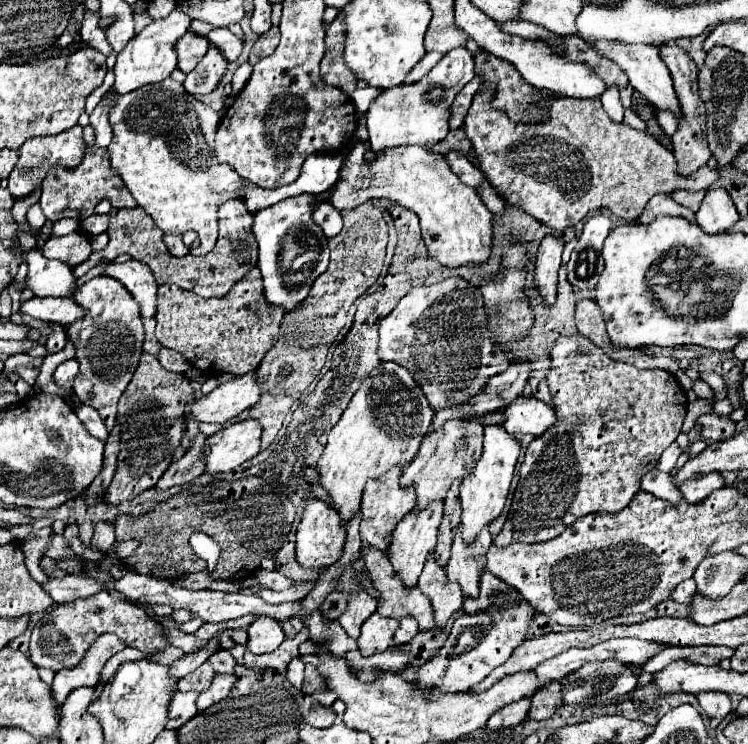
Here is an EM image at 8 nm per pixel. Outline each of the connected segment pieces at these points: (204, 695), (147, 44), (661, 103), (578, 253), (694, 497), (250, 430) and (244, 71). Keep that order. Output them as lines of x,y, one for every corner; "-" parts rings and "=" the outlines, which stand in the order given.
216,674
216,676
212,678
212,686
210,686
208,690
200,692
198,702
196,702
198,710
204,712
204,710
210,708
212,704
224,700
224,698
232,692
234,682
236,682
236,676
230,676
230,674
=
176,8
168,18
152,22
142,32
138,32
126,44
126,48
118,54
118,60
114,66
114,72
116,72
116,82
112,86
114,92
126,94
144,84
156,84
168,78
176,68
176,42
184,32
188,32
188,28
190,28
190,18
=
606,46
606,50
602,50
602,56
608,56
612,62
616,62
630,78
632,88
638,90
642,96
646,96
646,100
650,104
654,104
658,110
672,112
676,118
682,116
670,72
668,72
666,64
660,60
658,50
654,50
654,46
=
594,216
584,224
582,236
568,262
568,282
580,290
592,290
602,272
602,242
610,232
608,216
=
706,474
702,478
692,478
690,482
682,482
682,486
678,486
684,494
684,498
688,502
704,502
704,498
708,498
712,492
724,488
724,478
720,474
=
254,418
234,422
208,438
206,472
234,472
260,452
262,426
=
244,62
244,64
238,66
238,70
236,70
234,78
232,78
232,90
234,90
234,94
238,94
244,88
244,84
250,78
250,74
252,74
252,64
250,62

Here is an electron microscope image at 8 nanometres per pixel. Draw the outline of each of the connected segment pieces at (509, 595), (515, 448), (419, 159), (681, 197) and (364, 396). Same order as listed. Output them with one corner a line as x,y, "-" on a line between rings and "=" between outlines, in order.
484,572
480,578
480,596
478,598
464,596
462,608
464,608
464,612
472,614
472,612
478,612
484,608
500,610
506,606
514,606
514,602
518,602
518,600
522,600
522,596
512,586
508,586
500,578
494,578
494,574
=
486,424
484,426
484,450
482,456
474,462
470,472
462,478
460,486
460,502
462,502
462,538
472,542
478,536
482,526
490,524
504,508
506,494
514,476
514,466
520,454
520,442
510,436
502,424
=
360,140
352,146
328,202
338,210
350,210
372,198
396,200
418,214
428,252
440,264
462,266
468,262
484,262
490,256
492,212
484,206
474,188
458,180
458,176
446,166
442,154
432,154
424,146
404,146
378,152
374,162
366,162
366,150
368,144
=
676,190
674,192
674,196
672,196
672,200
676,200
678,204
682,204
682,206
686,206
686,208
690,208
692,212
698,212
698,208
700,208
700,204
702,204
702,198
706,196
706,192
686,192
686,190
=
382,362
364,378
338,424
328,432
328,444
318,460
320,484
328,490
342,522
358,510
368,478
378,478
394,464
408,466
414,460
422,438
430,430
432,416
432,406
406,368

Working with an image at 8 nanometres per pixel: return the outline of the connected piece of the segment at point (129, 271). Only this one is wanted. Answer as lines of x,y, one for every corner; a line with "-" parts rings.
128,260
124,264
108,264
104,270
106,276
120,280
134,300
140,304
142,318
156,316
156,298
158,298
158,284
154,282
154,274
150,268
138,260

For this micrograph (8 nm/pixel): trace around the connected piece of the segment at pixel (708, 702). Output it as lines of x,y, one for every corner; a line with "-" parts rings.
702,692
696,698
698,698
702,710
706,712
706,716
711,719
723,719
732,712
728,694
722,694
722,692

